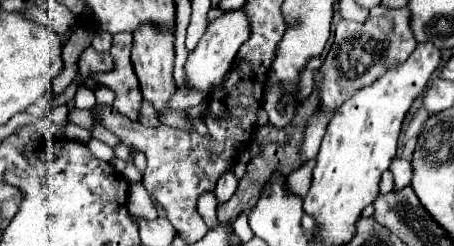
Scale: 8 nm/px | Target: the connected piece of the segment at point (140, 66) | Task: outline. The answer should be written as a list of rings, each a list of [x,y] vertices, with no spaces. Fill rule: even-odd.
[[[143,24],[139,32],[133,32],[133,50],[131,64],[135,68],[143,98],[149,100],[155,110],[165,110],[171,94],[175,92],[173,80],[173,58],[175,58],[175,36],[173,32],[163,32],[163,28],[151,28],[151,24]]]

